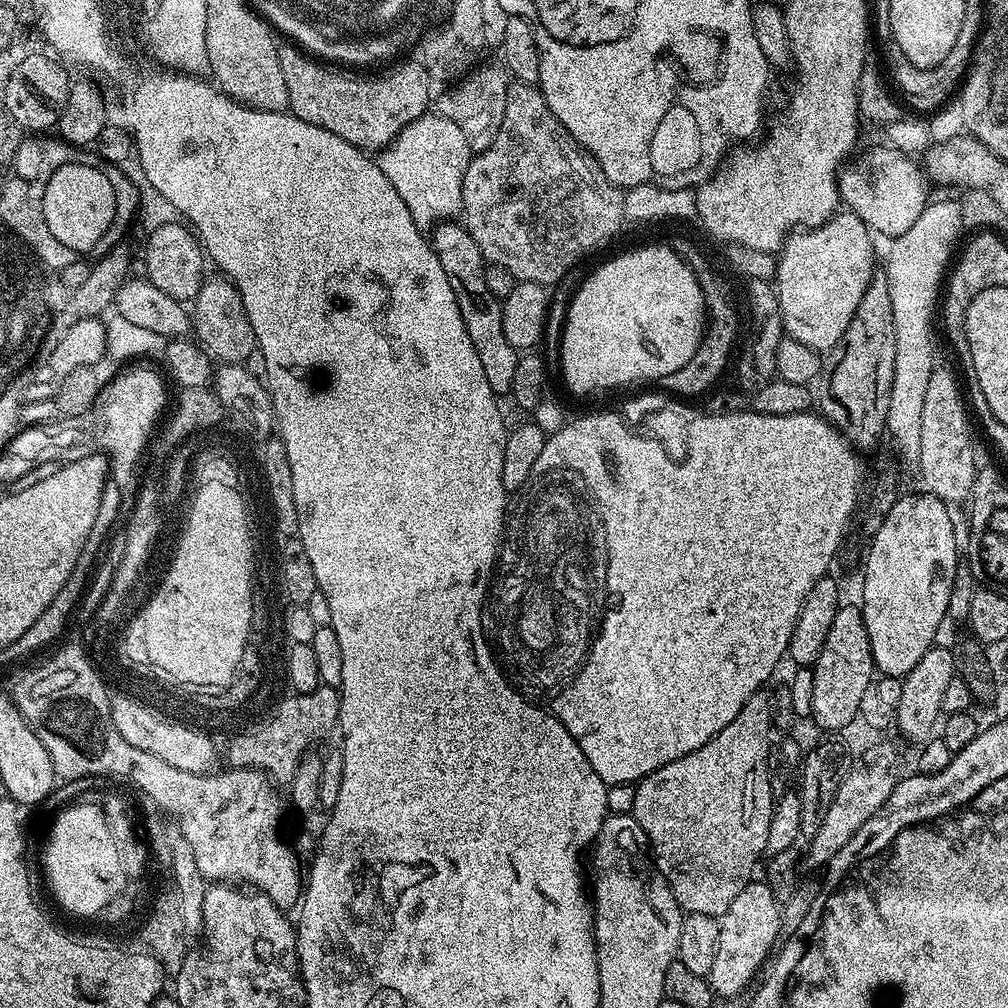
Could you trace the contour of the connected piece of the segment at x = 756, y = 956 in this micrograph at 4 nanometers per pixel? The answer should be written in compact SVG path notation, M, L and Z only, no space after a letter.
M750 882L745 886L742 894L730 902L730 910L726 910L718 920L720 934L717 954L706 979L709 988L720 998L736 998L740 996L739 992L747 993L753 987L752 979L761 975L763 963L774 952L782 904L774 898L767 882L756 883Z

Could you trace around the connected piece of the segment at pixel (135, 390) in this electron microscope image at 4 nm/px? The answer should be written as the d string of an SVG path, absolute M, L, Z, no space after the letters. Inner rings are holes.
M136 362L131 366L121 367L124 369L109 384L107 381L101 387L104 396L98 394L100 408L93 408L96 411L96 420L92 420L92 428L88 426L88 436L96 436L96 440L99 441L97 453L108 458L110 480L113 484L129 484L137 472L141 471L137 458L139 452L148 446L145 437L149 424L155 420L160 404L168 400L164 393L165 377L160 377L154 369L147 368L144 364L147 363ZM132 445L136 450L131 450Z

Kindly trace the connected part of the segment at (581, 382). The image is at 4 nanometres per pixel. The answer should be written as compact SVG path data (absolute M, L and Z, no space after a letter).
M652 244L649 248L636 248L633 252L624 252L621 256L616 256L613 260L608 260L597 272L592 272L577 287L576 294L568 305L568 317L564 319L564 337L560 343L560 358L558 367L564 371L564 380L568 383L568 388L572 392L592 392L595 388L616 388L619 384L632 384L635 380L656 380L663 381L665 376L674 374L690 358L694 358L694 350L698 350L700 339L704 337L706 327L706 305L704 295L700 289L700 283L692 267L676 253L675 247L663 248L660 244Z

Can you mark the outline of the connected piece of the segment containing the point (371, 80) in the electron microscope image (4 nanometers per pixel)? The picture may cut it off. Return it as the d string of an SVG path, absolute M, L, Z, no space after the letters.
M286 46L280 48L280 61L282 62L282 78L286 78L286 94L288 95L287 111L291 113L291 115L297 116L298 119L300 119L302 122L310 122L310 126L318 126L319 128L321 128L322 130L326 130L330 134L338 134L338 138L342 138L346 142L350 142L351 144L354 145L355 148L359 148L361 150L379 150L383 148L385 144L388 144L390 141L394 140L397 134L399 134L399 132L401 132L401 130L403 130L406 126L410 126L410 122L414 122L419 116L425 115L425 113L429 111L430 101L433 99L434 96L434 89L432 90L432 87L434 87L434 81L432 77L428 75L428 71L425 70L425 68L423 68L423 66L420 65L420 61L415 58L409 58L409 60L406 61L405 64L393 63L391 66L388 66L388 67L393 66L393 68L388 68L385 70L385 72L378 73L377 76L355 76L355 74L352 73L355 71L342 70L346 72L339 72L339 70L341 70L339 67L329 66L327 63L321 62L319 59L313 58L311 55L305 54L303 51L301 51L299 47L296 46L290 46L290 47L292 48L286 48Z

